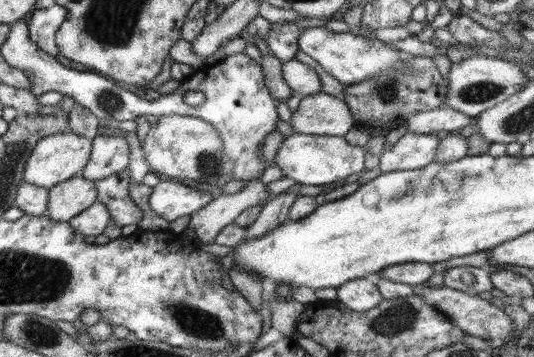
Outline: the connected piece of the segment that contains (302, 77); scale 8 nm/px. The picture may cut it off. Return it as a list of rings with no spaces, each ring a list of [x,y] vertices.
[[[296,58],[281,63],[281,70],[290,89],[301,97],[314,95],[323,90],[317,70]]]

